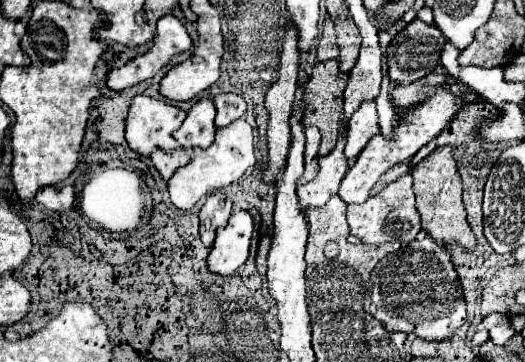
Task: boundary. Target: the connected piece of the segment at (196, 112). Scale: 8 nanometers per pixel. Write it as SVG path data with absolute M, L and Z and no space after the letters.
M201 99L193 105L193 109L187 113L187 119L183 125L175 131L175 139L179 147L193 149L193 147L207 147L213 143L215 137L215 107L211 99Z

